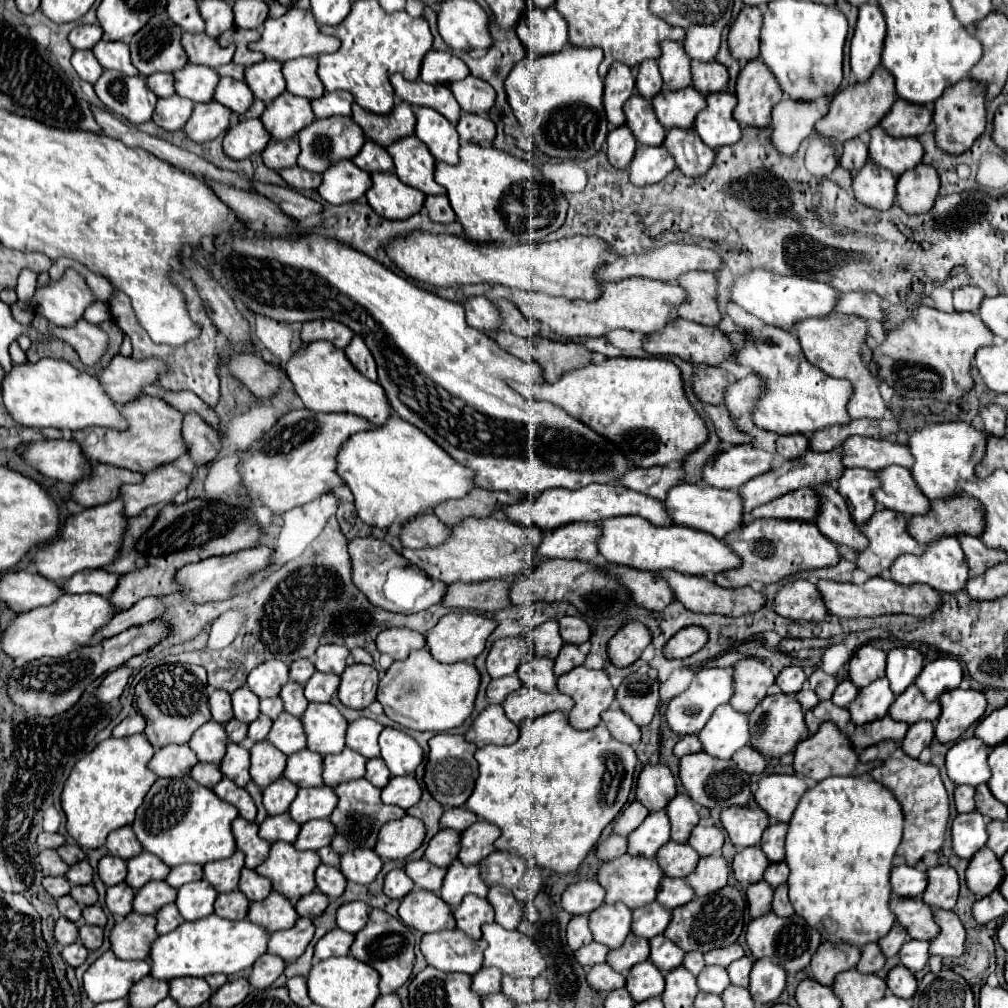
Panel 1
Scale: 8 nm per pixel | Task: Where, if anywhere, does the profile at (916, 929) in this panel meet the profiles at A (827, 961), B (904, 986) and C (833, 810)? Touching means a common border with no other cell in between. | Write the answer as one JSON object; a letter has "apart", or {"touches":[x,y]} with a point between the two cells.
{"A":"apart","B":"apart","C":{"touches":[890,909]}}

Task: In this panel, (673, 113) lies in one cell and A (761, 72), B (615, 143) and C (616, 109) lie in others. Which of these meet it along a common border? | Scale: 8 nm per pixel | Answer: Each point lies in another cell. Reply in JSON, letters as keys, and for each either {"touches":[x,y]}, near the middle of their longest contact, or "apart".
{"A":"apart","B":"apart","C":"apart"}

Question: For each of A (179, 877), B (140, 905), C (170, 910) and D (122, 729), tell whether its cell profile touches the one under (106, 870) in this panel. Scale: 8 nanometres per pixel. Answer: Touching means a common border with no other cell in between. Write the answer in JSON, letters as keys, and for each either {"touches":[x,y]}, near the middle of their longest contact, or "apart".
{"A":"apart","B":"apart","C":"apart","D":"apart"}

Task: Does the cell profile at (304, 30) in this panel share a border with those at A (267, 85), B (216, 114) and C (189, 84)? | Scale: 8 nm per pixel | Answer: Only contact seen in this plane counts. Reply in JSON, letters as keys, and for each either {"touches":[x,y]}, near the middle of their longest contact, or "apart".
{"A":{"touches":[273,60]},"B":"apart","C":"apart"}

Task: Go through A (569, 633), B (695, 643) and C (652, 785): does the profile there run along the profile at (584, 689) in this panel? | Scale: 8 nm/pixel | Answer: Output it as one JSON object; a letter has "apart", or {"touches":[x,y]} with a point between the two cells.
{"A":"apart","B":"apart","C":"apart"}

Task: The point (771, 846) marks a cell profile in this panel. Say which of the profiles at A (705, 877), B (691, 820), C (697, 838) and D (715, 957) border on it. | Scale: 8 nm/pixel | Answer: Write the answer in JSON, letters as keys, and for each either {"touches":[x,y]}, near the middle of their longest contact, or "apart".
{"A":"apart","B":"apart","C":"apart","D":"apart"}

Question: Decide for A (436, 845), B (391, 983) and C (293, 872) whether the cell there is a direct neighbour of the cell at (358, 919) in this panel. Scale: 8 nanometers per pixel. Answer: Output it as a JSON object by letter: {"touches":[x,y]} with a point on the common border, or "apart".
{"A":"apart","B":{"touches":[366,922]},"C":"apart"}

